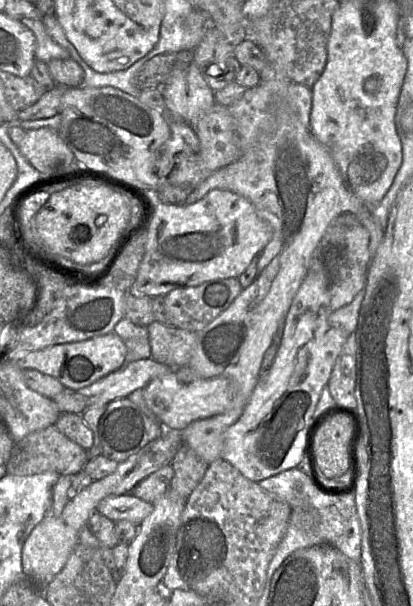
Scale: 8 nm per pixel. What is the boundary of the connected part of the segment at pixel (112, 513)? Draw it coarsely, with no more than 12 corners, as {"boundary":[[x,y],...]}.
{"boundary":[[134,494],[110,495],[96,510],[140,525],[153,506]]}

